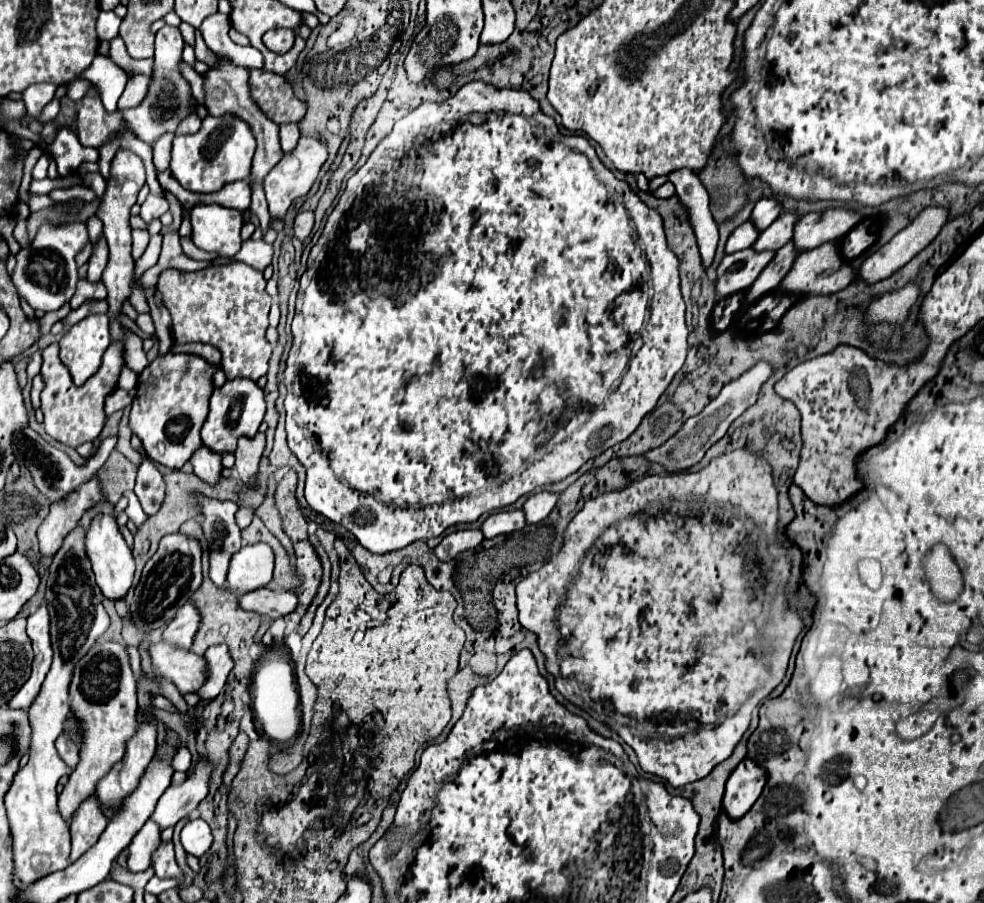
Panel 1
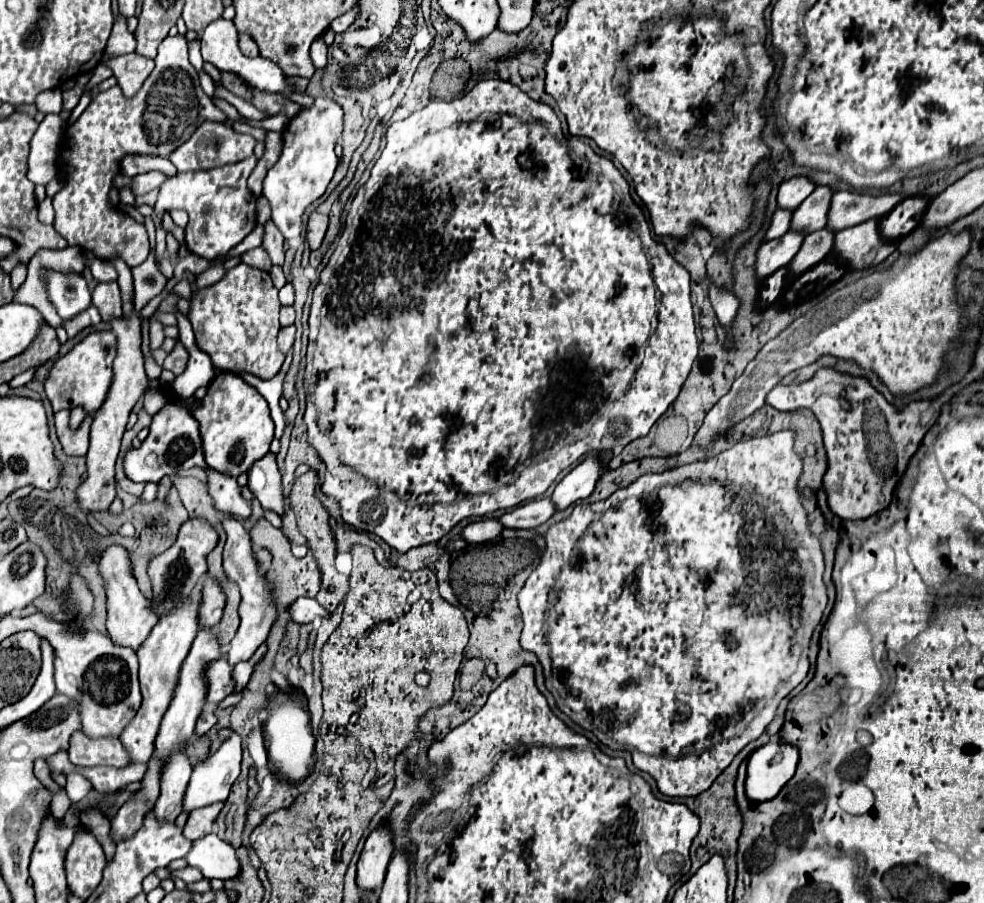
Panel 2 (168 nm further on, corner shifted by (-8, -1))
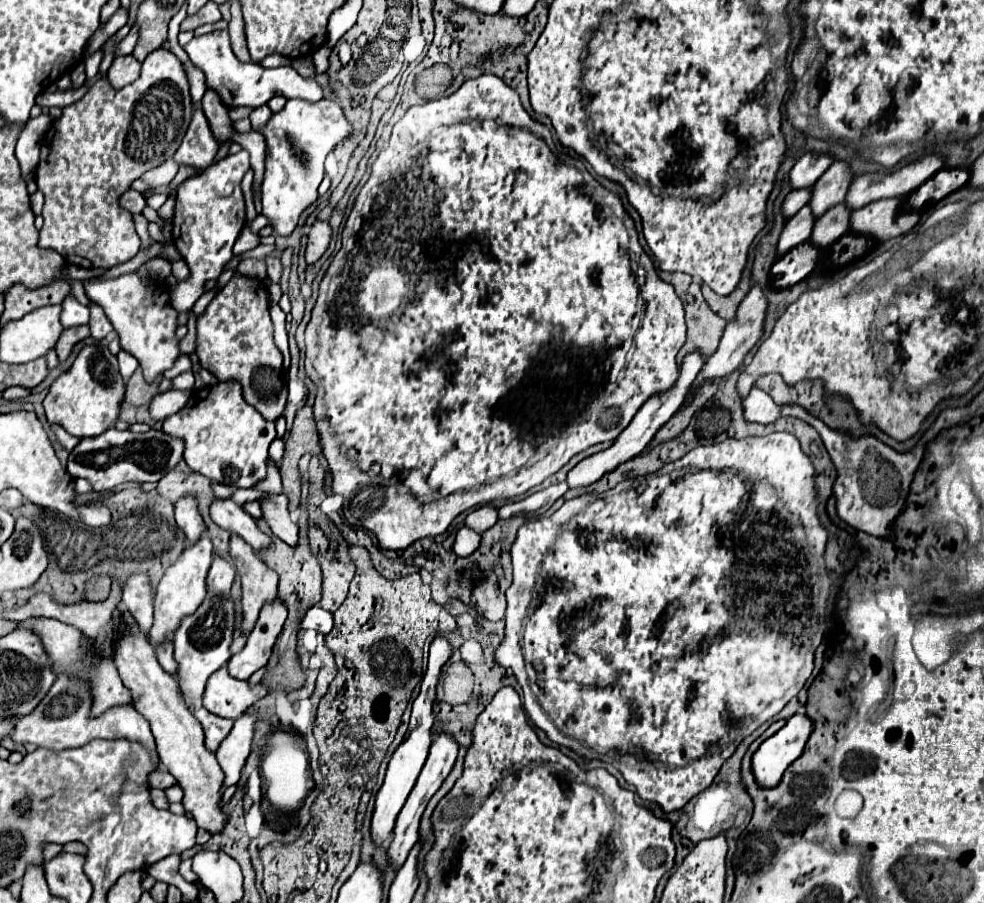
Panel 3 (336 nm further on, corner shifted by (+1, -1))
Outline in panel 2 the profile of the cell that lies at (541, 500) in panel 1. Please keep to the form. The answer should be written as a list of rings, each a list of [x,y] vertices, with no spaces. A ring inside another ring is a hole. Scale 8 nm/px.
[[[588,457],[580,465],[576,465],[554,489],[554,503],[556,509],[566,509],[576,501],[584,501],[592,495],[598,479],[606,471],[606,463],[600,457]]]

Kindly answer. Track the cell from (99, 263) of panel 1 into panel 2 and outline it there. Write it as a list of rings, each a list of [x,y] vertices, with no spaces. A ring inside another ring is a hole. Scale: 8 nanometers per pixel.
[[[98,283],[92,293],[92,305],[100,311],[102,321],[112,321],[122,317],[122,303],[120,303],[120,289],[118,283]]]

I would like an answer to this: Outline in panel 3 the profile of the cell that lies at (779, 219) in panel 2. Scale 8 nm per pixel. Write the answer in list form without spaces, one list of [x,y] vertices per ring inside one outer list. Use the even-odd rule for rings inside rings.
[[[799,189],[799,191],[791,191],[787,197],[785,197],[785,201],[783,201],[783,205],[781,205],[781,215],[785,217],[785,219],[789,219],[789,217],[793,217],[803,205],[807,205],[807,201],[809,201],[809,197],[811,197],[811,189]]]

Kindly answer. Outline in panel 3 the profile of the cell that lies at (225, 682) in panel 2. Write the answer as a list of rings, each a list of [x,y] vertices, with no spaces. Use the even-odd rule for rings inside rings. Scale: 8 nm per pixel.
[[[221,667],[203,695],[203,707],[215,715],[233,719],[245,713],[251,705],[255,705],[267,693],[265,685],[249,687],[247,681],[239,681],[227,673],[227,667]]]

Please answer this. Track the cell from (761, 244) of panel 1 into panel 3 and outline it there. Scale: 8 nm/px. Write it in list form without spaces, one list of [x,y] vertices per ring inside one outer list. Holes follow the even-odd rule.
[[[833,161],[833,165],[811,187],[811,199],[807,205],[811,207],[813,215],[821,217],[825,215],[825,211],[839,205],[845,199],[849,181],[851,181],[851,173],[847,165],[841,161]]]

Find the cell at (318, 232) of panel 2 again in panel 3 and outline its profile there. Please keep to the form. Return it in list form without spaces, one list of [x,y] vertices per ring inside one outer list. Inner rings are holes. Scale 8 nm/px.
[[[315,221],[311,225],[311,233],[307,239],[307,249],[305,249],[305,259],[307,263],[315,263],[327,249],[331,239],[331,227],[327,221]]]

